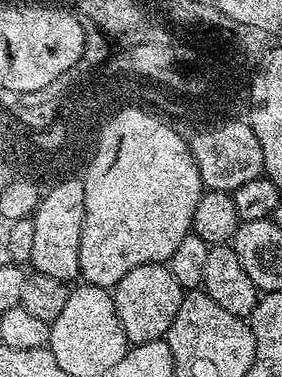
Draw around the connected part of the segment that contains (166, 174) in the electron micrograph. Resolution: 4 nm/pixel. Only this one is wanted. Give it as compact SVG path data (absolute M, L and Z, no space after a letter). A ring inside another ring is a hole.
M123 113L119 121L111 121L113 127L127 131L127 145L131 151L135 147L135 157L119 163L115 159L111 169L99 169L99 163L91 165L87 226L81 227L79 277L105 290L125 279L133 267L167 262L181 239L191 232L193 211L205 192L186 136L177 137L143 113Z

